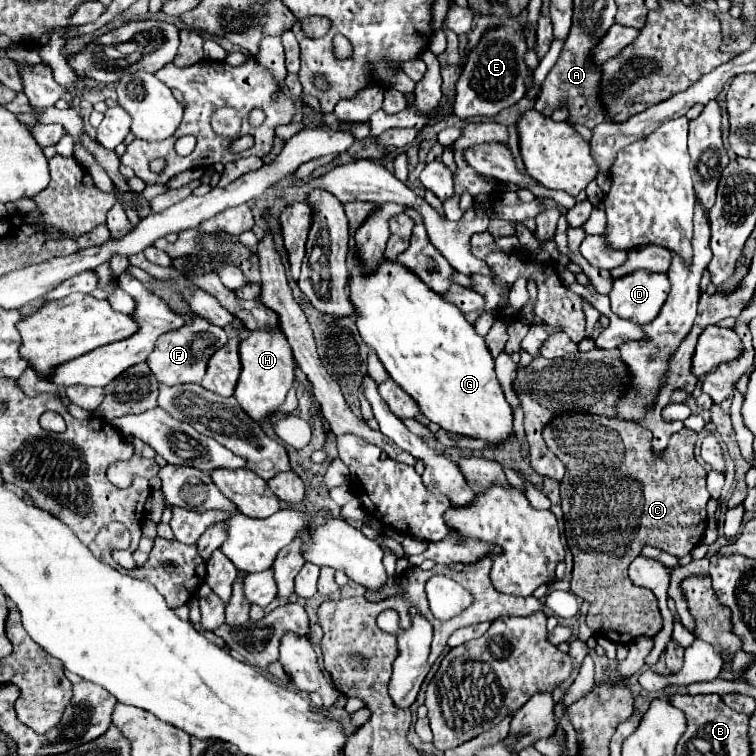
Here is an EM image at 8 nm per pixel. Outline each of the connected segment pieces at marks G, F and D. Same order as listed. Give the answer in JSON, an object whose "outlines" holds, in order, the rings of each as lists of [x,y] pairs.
{"outlines":[[[[354,251],[352,255],[354,269],[348,279],[348,293],[356,313],[356,327],[362,341],[372,347],[386,367],[388,375],[420,405],[420,411],[442,429],[452,433],[464,433],[478,439],[504,443],[504,439],[512,431],[512,409],[504,399],[502,387],[494,373],[494,359],[484,343],[466,321],[462,311],[446,301],[442,295],[434,293],[430,287],[422,285],[410,269],[404,265],[382,259],[382,263],[374,271],[366,271],[366,265]]],[[[184,315],[184,325],[176,331],[168,331],[166,335],[158,337],[158,343],[154,347],[154,351],[148,357],[148,367],[152,369],[152,373],[156,375],[156,379],[160,383],[172,385],[172,383],[200,383],[204,373],[206,373],[206,365],[208,359],[226,345],[228,335],[222,327],[212,325],[208,319],[200,317],[200,315]]],[[[640,269],[612,283],[610,303],[618,317],[646,325],[658,317],[668,293],[670,283],[666,273]]]]}

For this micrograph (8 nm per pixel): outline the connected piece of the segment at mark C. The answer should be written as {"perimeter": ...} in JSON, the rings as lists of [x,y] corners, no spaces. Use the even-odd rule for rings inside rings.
{"perimeter":[[[590,413],[560,415],[544,429],[542,435],[550,451],[554,451],[568,469],[560,481],[560,495],[564,511],[564,533],[574,555],[570,591],[590,603],[586,625],[596,635],[608,637],[610,641],[622,645],[628,645],[640,635],[654,637],[662,629],[662,615],[656,597],[650,589],[638,587],[630,581],[628,565],[640,555],[644,545],[652,545],[666,553],[684,557],[702,541],[706,529],[706,503],[710,501],[710,493],[706,489],[706,471],[694,459],[696,431],[682,429],[674,433],[664,455],[654,455],[650,447],[650,431],[638,427],[636,423]]]}

